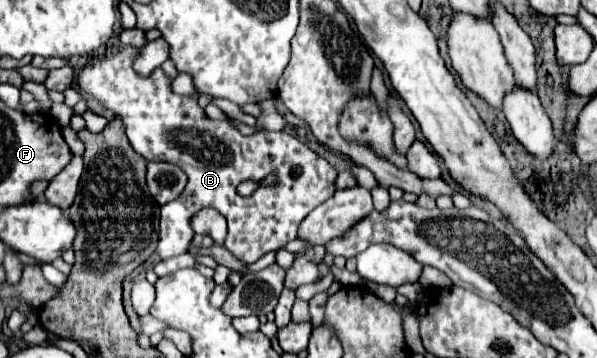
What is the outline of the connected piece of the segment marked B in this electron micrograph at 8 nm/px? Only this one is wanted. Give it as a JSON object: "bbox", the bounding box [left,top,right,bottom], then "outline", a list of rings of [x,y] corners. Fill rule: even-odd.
{"bbox":[76,45,338,263],"outline":[[[120,45],[118,53],[84,65],[76,77],[76,85],[80,91],[92,95],[102,107],[106,107],[108,111],[112,111],[116,117],[122,119],[126,137],[138,155],[142,155],[146,161],[174,163],[188,175],[188,185],[184,187],[182,195],[178,199],[162,205],[160,239],[158,239],[156,255],[160,259],[172,259],[182,253],[188,253],[190,241],[194,237],[190,219],[204,207],[214,207],[228,219],[228,249],[244,263],[254,263],[264,253],[268,253],[272,249],[282,249],[288,241],[296,239],[302,219],[336,191],[334,179],[336,179],[338,171],[326,159],[318,157],[314,151],[310,151],[302,141],[298,141],[290,133],[264,131],[264,133],[254,133],[254,135],[246,137],[246,135],[238,133],[228,121],[206,119],[206,113],[198,105],[196,99],[182,99],[180,95],[174,95],[174,91],[170,91],[170,77],[162,71],[162,67],[158,67],[158,71],[152,71],[148,77],[138,75],[132,67],[134,59],[138,57],[138,51],[140,49],[134,45]],[[272,171],[278,173],[280,181],[286,183],[286,187],[258,187],[254,191],[254,195],[250,195],[250,197],[238,195],[236,187],[242,181],[248,181],[248,179],[262,181]]]}

